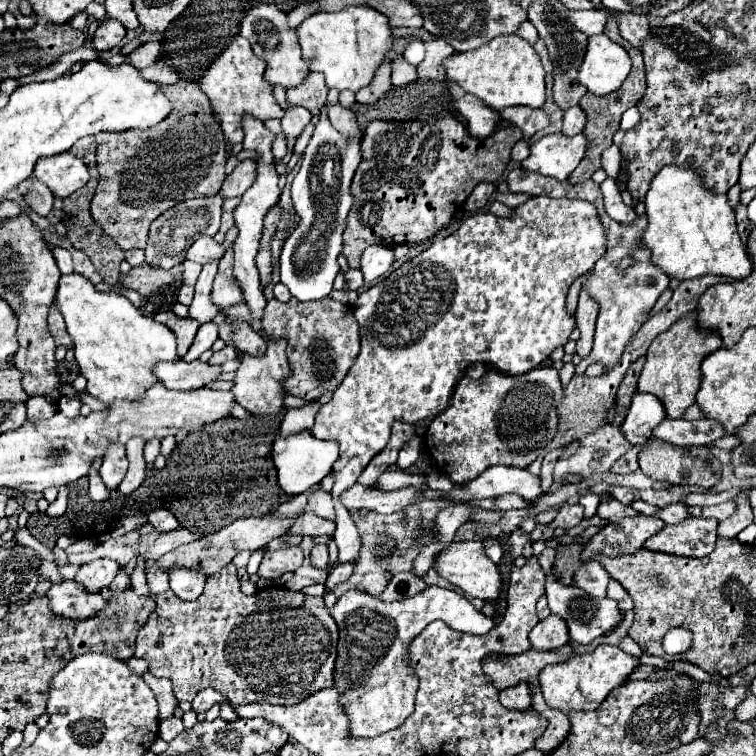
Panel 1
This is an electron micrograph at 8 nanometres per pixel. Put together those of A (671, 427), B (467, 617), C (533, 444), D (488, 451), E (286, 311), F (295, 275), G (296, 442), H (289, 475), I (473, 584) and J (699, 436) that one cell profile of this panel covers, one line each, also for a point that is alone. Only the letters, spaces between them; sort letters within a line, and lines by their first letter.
A J
B
C D
E
F
G H
I

